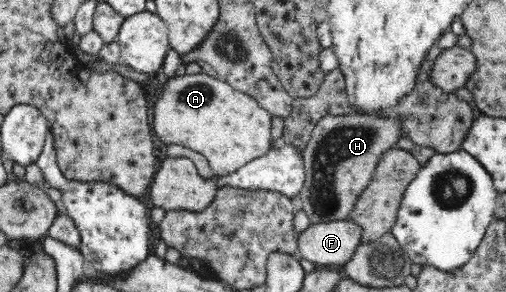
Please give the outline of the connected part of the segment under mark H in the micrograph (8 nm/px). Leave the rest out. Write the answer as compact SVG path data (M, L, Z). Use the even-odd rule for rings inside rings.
M375 115L325 116L317 122L303 151L306 178L300 192L302 209L313 224L347 219L355 198L373 179L381 156L400 140L400 131L400 122Z

